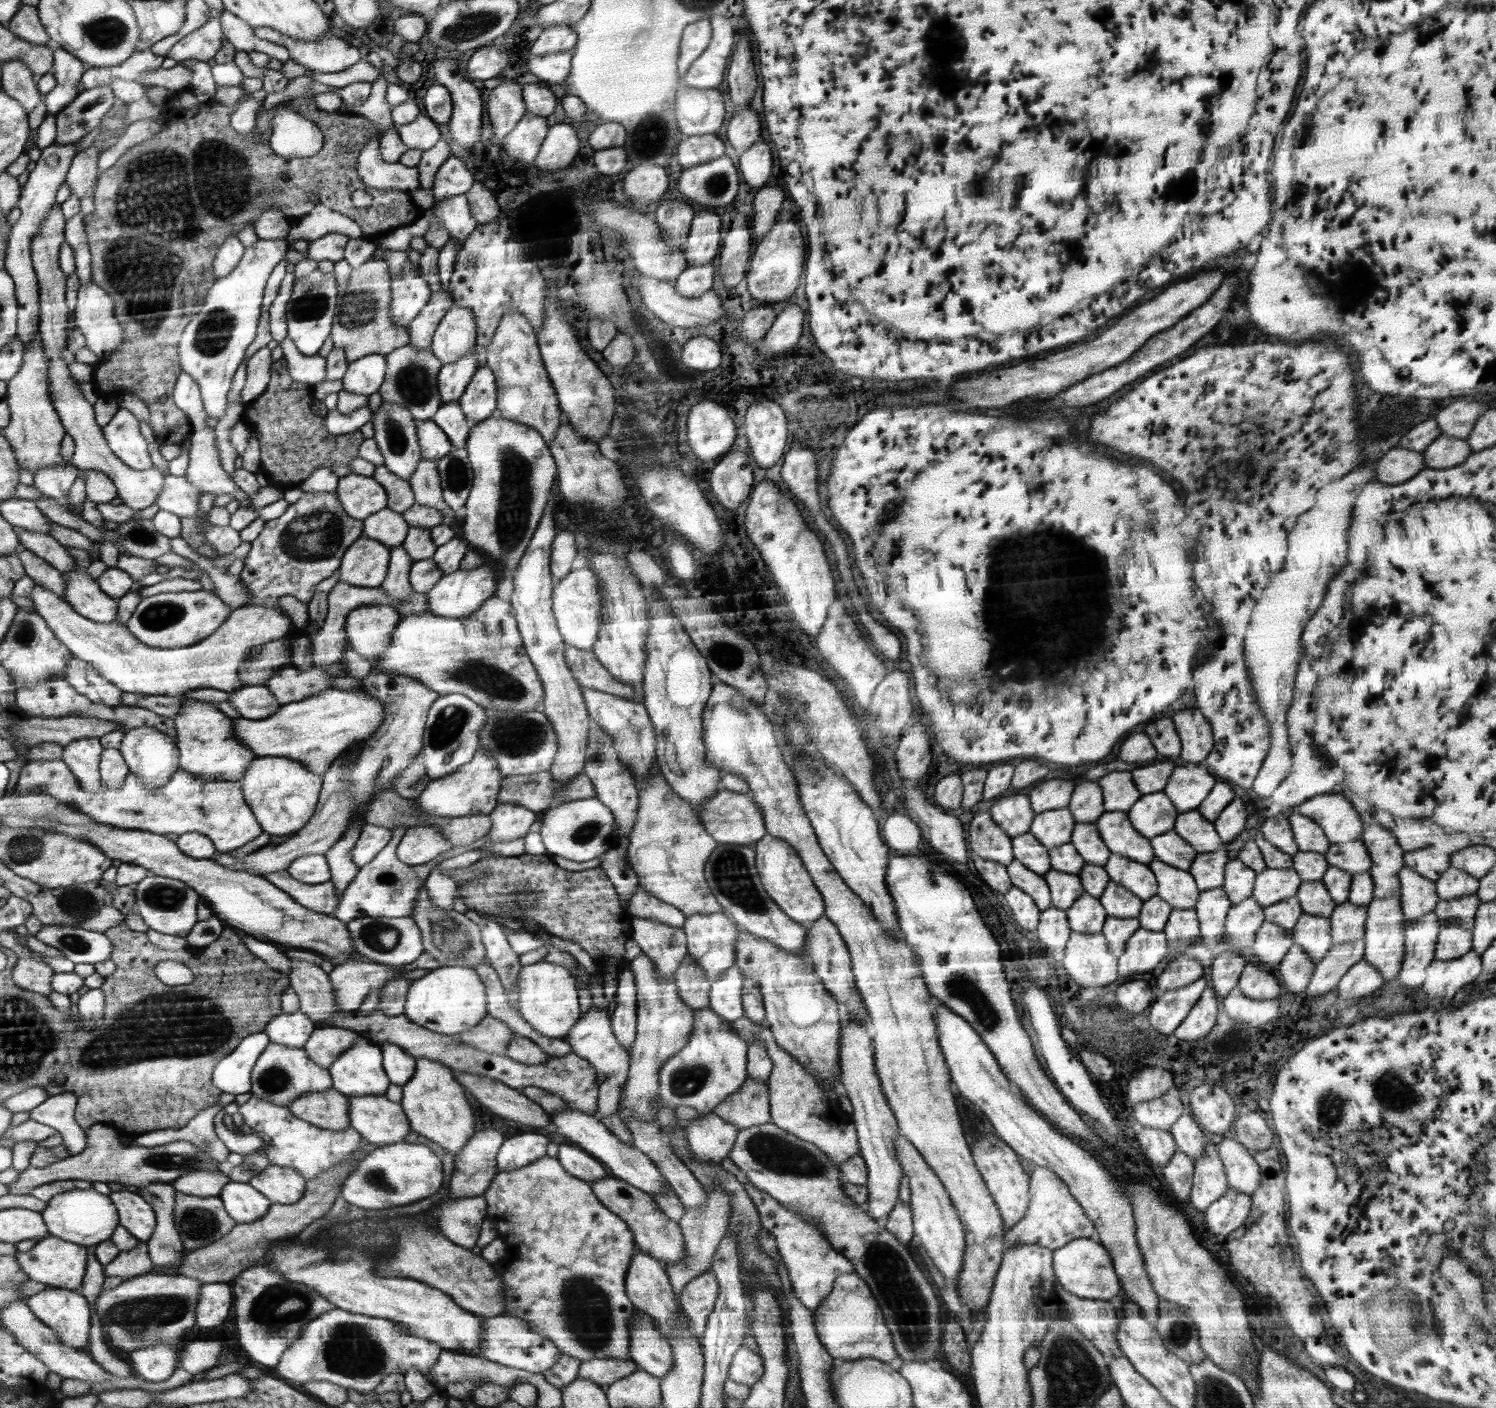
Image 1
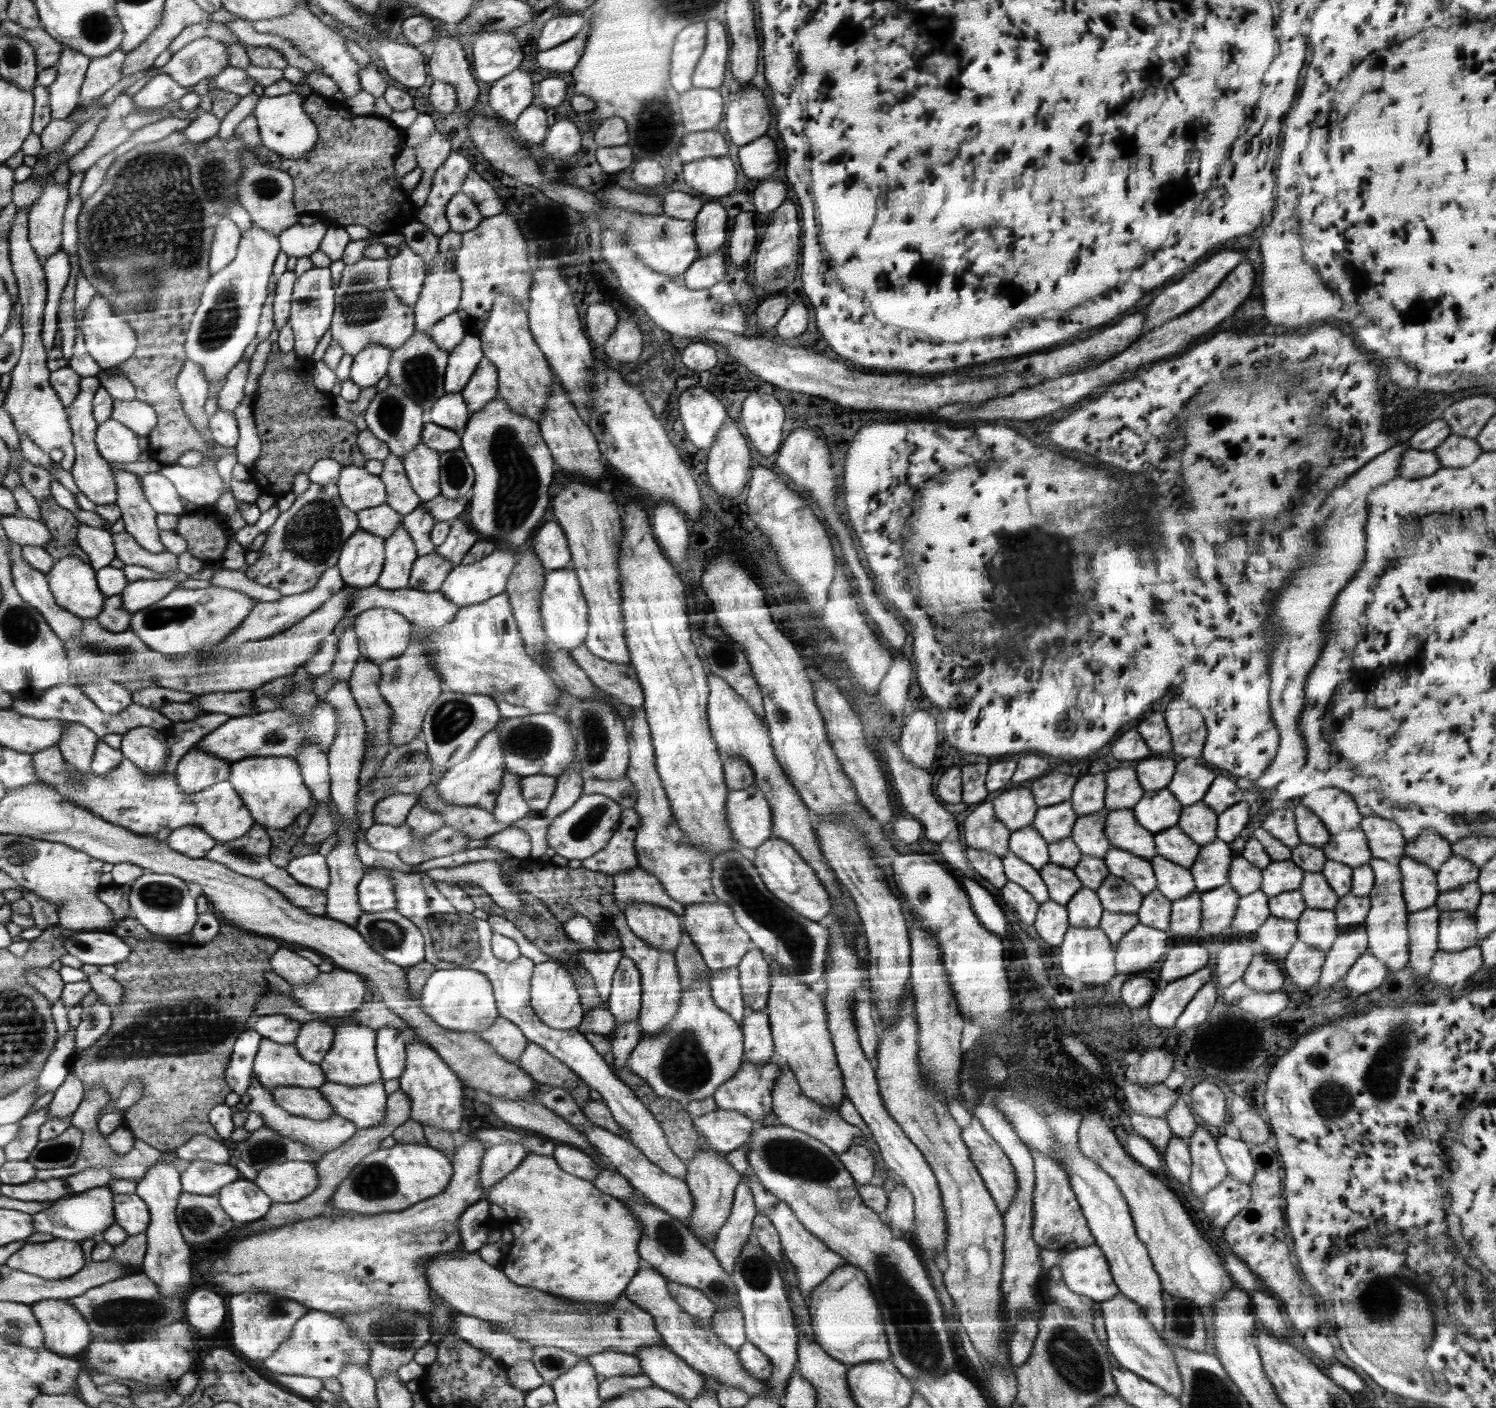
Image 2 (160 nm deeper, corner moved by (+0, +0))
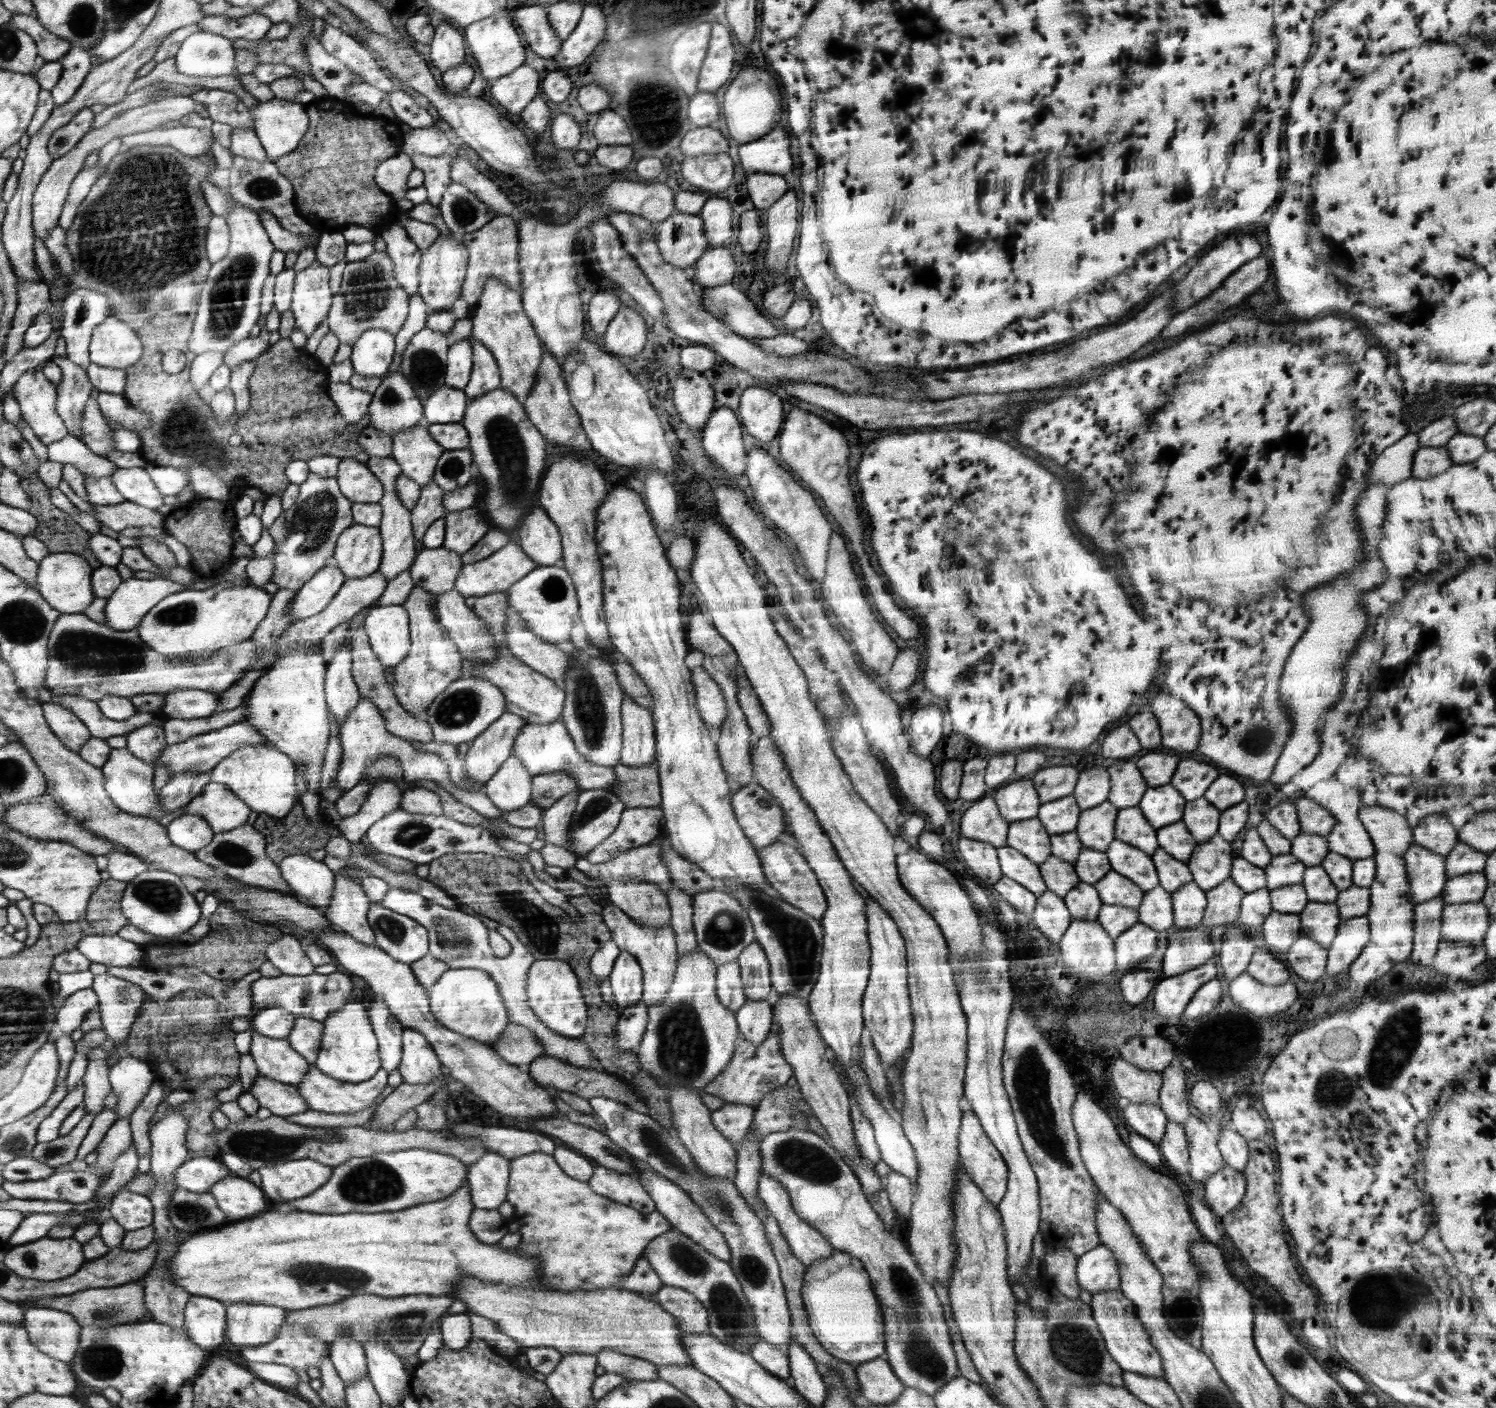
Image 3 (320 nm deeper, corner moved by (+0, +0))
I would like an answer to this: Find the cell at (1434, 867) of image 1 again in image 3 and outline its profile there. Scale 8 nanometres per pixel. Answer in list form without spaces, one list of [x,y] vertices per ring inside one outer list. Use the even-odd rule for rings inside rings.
[[[1429,814],[1412,829],[1413,844],[1429,848],[1429,851],[1445,857],[1458,842],[1458,832],[1447,816]]]

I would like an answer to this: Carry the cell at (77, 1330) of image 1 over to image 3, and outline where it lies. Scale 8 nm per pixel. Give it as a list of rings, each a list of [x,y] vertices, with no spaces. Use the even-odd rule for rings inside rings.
[[[34,1306],[27,1311],[30,1337],[42,1352],[70,1363],[76,1358],[84,1327],[71,1312]]]

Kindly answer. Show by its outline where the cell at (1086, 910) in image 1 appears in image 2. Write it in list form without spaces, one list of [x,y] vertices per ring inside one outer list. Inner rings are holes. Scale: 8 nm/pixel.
[[[1083,886],[1065,905],[1068,922],[1072,926],[1078,928],[1098,927],[1104,907],[1095,890]]]

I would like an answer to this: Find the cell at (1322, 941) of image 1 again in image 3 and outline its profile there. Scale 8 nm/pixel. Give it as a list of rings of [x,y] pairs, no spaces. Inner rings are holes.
[[[1309,901],[1299,912],[1302,934],[1316,940],[1322,946],[1329,947],[1334,940],[1341,921],[1339,908],[1334,903]]]

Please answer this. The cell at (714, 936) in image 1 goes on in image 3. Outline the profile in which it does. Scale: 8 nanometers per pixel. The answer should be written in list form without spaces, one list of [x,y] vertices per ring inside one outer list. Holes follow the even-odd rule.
[[[720,890],[699,892],[693,896],[694,927],[698,937],[698,950],[707,953],[717,966],[737,960],[748,946],[755,942],[755,927],[747,909],[736,897]]]

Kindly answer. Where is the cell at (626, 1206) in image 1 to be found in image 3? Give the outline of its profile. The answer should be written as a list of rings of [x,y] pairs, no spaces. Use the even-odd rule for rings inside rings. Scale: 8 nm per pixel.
[[[674,1228],[652,1239],[643,1253],[643,1258],[650,1262],[663,1285],[687,1289],[702,1301],[710,1314],[712,1336],[744,1353],[750,1353],[752,1347],[761,1341],[759,1332],[755,1329],[752,1305],[743,1293],[738,1274],[730,1264],[712,1256],[704,1246],[696,1244],[690,1236]]]

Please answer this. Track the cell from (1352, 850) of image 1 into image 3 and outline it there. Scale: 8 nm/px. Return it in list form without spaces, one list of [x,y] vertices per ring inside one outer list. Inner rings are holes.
[[[1359,818],[1348,824],[1336,822],[1332,832],[1327,835],[1327,841],[1329,852],[1341,854],[1353,861],[1373,857],[1376,851],[1372,838]]]

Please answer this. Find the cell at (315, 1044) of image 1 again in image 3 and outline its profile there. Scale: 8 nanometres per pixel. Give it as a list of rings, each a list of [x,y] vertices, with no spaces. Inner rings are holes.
[[[300,1017],[300,1024],[296,1024],[296,1032],[292,1032],[292,1036],[287,1036],[286,1039],[296,1052],[314,1064],[322,1048],[324,1032],[325,1024],[323,1021]]]

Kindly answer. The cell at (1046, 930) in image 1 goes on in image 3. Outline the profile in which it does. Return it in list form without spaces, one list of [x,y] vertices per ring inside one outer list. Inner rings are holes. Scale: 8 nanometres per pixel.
[[[1048,889],[1037,896],[1037,903],[1031,915],[1034,926],[1054,943],[1060,942],[1073,921],[1064,899]]]

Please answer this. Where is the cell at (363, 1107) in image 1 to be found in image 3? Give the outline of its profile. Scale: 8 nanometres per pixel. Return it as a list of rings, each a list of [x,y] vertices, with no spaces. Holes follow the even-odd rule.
[[[312,1064],[308,1076],[297,1084],[297,1088],[300,1093],[308,1100],[310,1110],[317,1110],[327,1113],[351,1113],[356,1111],[362,1111],[366,1107],[375,1106],[376,1102],[380,1100],[384,1088],[387,1086],[389,1072],[384,1069],[380,1069],[379,1072],[370,1080],[364,1080],[359,1083],[345,1083],[341,1080],[336,1080],[336,1077],[328,1076],[327,1073],[323,1073],[319,1068],[316,1068]]]

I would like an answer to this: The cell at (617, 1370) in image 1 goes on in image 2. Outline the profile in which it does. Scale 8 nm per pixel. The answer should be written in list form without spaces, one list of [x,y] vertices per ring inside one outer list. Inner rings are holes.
[[[608,1350],[587,1356],[586,1360],[595,1368],[596,1373],[605,1378],[643,1374],[640,1359],[636,1354]]]

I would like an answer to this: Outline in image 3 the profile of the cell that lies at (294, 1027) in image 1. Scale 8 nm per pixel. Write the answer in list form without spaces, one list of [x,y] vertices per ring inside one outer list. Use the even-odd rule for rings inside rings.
[[[268,1007],[257,1011],[251,1029],[264,1036],[286,1039],[292,1030],[295,1016],[282,1007]]]

